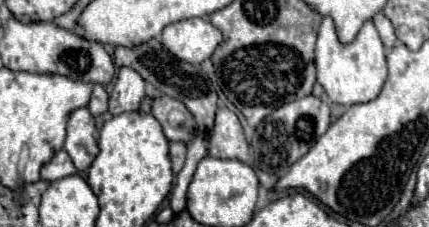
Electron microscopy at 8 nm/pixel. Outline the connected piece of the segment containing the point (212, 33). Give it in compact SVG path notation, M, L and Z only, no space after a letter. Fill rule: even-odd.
M189 18L163 28L163 46L183 62L201 64L221 44L221 30L205 18Z

